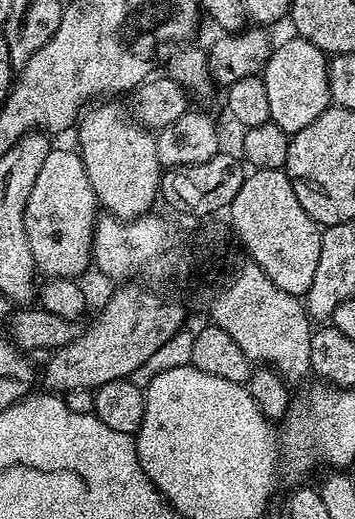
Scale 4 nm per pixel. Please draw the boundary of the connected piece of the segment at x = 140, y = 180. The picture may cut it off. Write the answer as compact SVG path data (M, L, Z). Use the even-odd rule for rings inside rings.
M114 102L95 103L79 119L76 148L88 170L88 182L92 182L99 205L120 220L134 220L147 215L153 209L150 207L154 200L156 204L159 199L164 169L156 154L155 133L132 119L123 105L122 109L120 105L110 103Z

